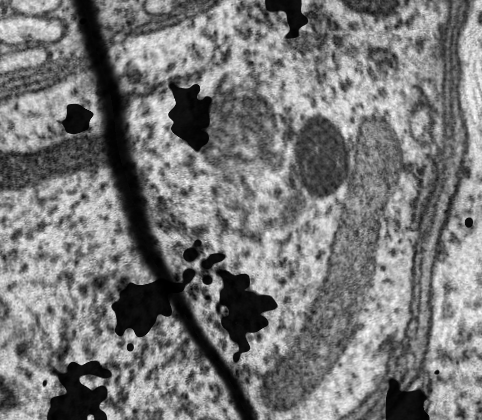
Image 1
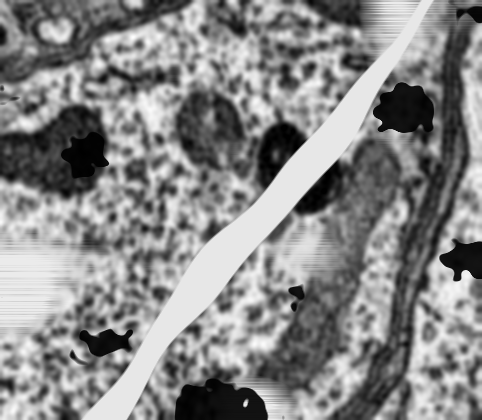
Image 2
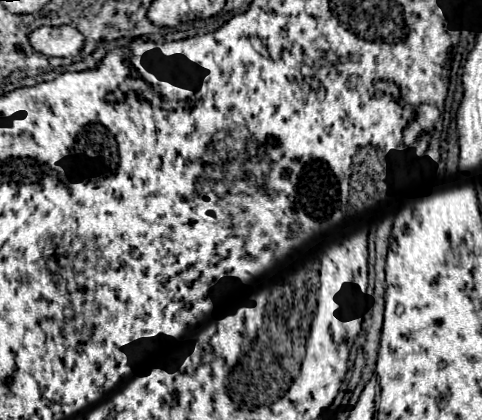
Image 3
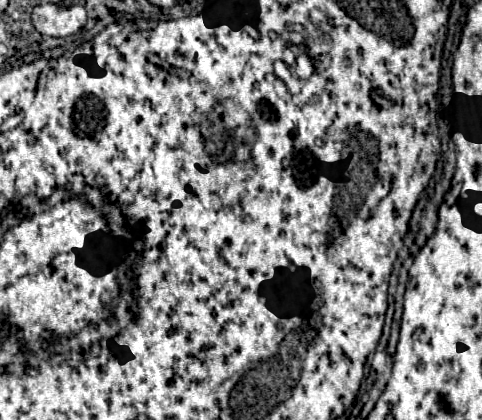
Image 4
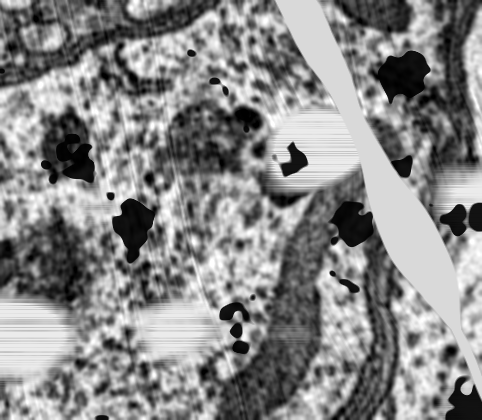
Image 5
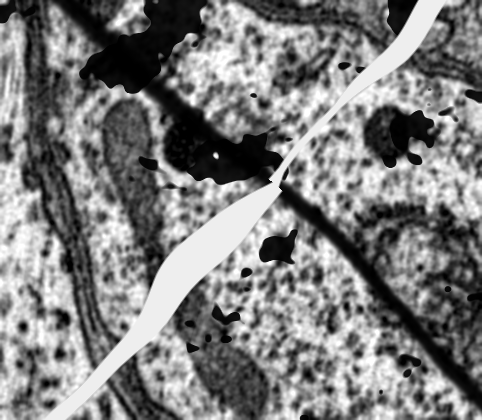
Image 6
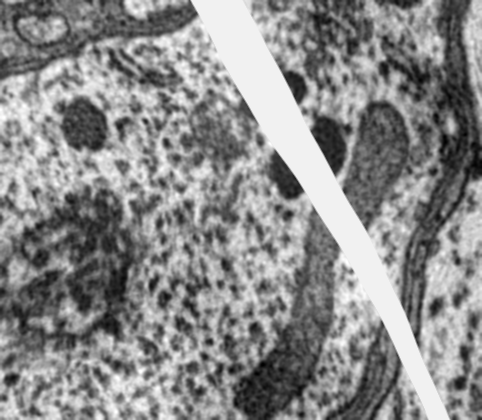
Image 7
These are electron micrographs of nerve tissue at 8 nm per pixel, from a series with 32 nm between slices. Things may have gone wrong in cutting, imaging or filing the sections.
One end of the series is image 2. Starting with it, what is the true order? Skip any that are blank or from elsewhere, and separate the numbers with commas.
2, 1, 3, 5, 7, 6, 4

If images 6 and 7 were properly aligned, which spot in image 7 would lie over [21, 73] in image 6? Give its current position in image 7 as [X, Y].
[472, 68]

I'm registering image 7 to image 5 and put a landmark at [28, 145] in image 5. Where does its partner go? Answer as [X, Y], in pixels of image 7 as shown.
[46, 132]

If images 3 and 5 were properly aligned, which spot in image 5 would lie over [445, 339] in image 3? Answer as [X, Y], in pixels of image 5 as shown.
[457, 368]

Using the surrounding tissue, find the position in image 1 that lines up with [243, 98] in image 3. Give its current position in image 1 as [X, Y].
[243, 61]

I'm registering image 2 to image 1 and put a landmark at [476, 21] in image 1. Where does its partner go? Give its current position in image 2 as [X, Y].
[477, 48]

